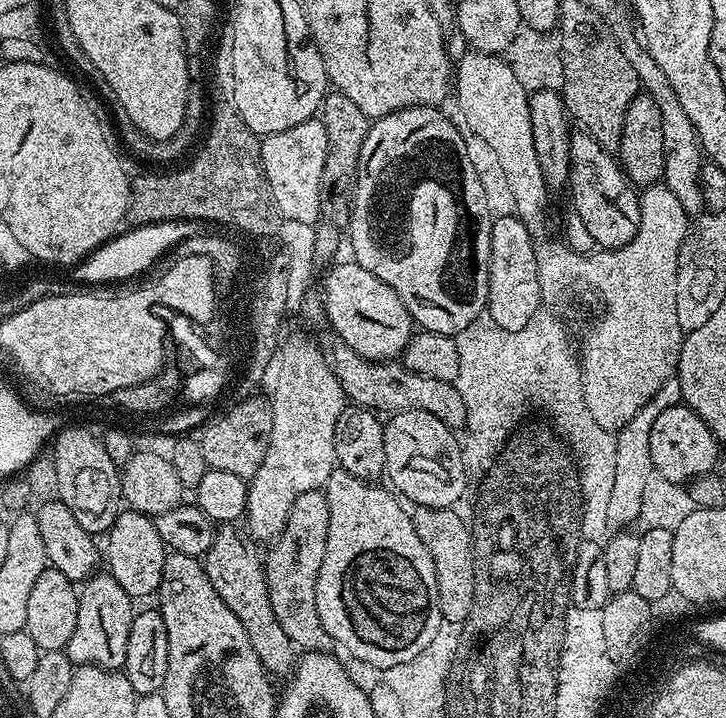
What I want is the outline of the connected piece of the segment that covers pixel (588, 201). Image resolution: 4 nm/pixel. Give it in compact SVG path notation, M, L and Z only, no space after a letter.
M583 130L572 132L567 188L572 195L571 211L582 218L590 238L594 238L601 249L615 250L626 246L634 238L638 222L642 219L637 189L625 176L617 157L611 151L601 148L599 142Z

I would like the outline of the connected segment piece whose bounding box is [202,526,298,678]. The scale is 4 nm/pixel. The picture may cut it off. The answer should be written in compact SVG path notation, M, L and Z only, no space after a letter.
M236 526L216 528L214 542L202 557L206 578L210 578L210 586L218 590L218 598L222 598L226 606L230 606L234 618L242 622L242 630L246 630L246 638L250 638L250 646L254 646L254 654L258 654L264 669L273 677L284 678L296 666L298 649L290 638L286 638L274 614L274 606L270 606L270 594L264 577L261 553L256 553L257 545L253 537L241 532Z

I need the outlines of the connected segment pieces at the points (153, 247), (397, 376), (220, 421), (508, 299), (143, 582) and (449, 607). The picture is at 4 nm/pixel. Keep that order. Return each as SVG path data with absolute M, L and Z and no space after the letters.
M171 220L165 224L147 224L141 228L129 227L127 231L112 237L77 263L73 271L75 278L84 283L81 285L92 286L88 284L104 284L136 276L139 272L146 271L163 252L171 253L184 239L195 236L198 228L191 220Z
M339 338L333 339L332 349L329 347L326 355L345 397L353 405L371 408L380 414L426 410L426 414L434 414L434 418L446 422L448 428L460 430L465 427L468 415L464 403L456 394L456 385L453 381L426 378L422 374L410 371L400 362L364 360Z
M267 399L240 400L229 412L222 413L212 422L205 423L198 436L208 467L238 474L238 478L246 481L251 480L258 466L262 466L262 458L266 458L266 446L270 442L272 429L271 403Z
M500 214L492 221L490 234L490 274L488 275L487 315L502 330L518 330L541 311L538 262L534 258L534 242L530 230L515 214Z
M121 510L108 529L106 539L106 571L114 578L114 582L118 582L118 586L122 586L122 590L126 590L126 594L133 598L148 596L151 592L152 595L159 593L166 549L162 538L158 538L155 519L141 512Z
M413 507L410 512L414 522L414 530L424 532L424 524L428 524L428 544L426 550L434 562L434 574L438 586L438 596L444 596L440 609L449 619L456 621L456 616L464 616L464 608L468 608L471 600L471 564L468 564L468 529L457 519L450 508Z

